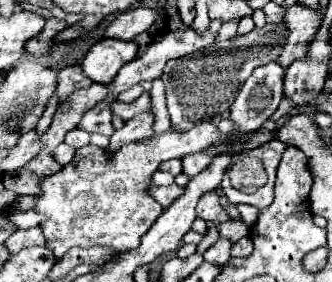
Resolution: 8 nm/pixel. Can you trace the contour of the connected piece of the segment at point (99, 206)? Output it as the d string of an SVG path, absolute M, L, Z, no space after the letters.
M201 120L187 132L153 134L151 138L121 146L117 152L107 152L93 144L79 148L67 166L39 182L41 192L35 194L33 210L45 216L41 230L47 248L53 250L55 258L61 258L73 246L89 248L105 244L117 252L137 248L137 240L153 226L163 208L157 200L145 196L145 188L151 184L151 176L159 164L205 150L221 140L225 142L225 138L211 120Z

